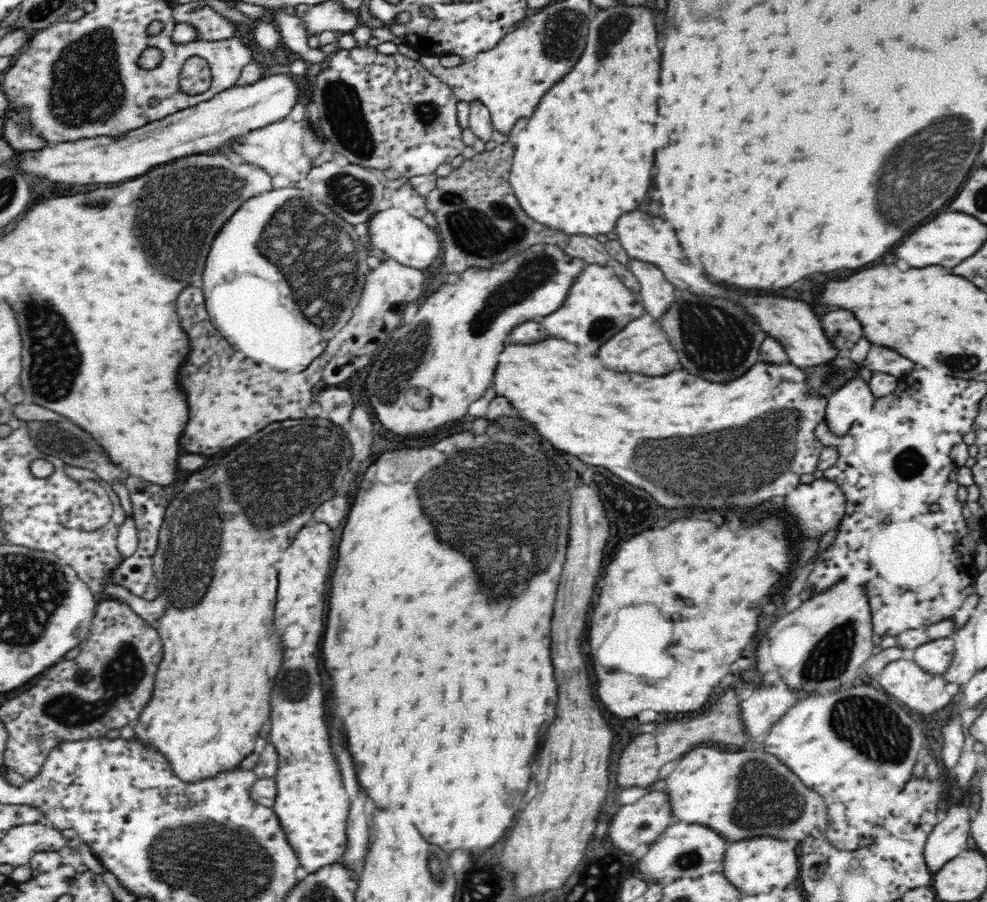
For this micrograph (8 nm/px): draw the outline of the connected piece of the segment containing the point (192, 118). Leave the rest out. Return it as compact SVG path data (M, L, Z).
M274 74L259 78L250 84L238 84L228 90L219 92L210 100L200 103L198 106L184 109L174 115L167 116L146 126L135 128L120 136L97 136L89 139L57 143L40 153L25 152L20 154L20 162L14 168L19 168L24 174L37 176L37 179L47 177L54 183L66 182L66 184L96 184L96 182L120 182L132 176L142 176L150 168L159 167L170 163L180 156L194 155L198 153L213 153L232 136L242 136L248 132L272 124L288 117L294 110L294 106L302 98L302 84L294 82L287 74Z

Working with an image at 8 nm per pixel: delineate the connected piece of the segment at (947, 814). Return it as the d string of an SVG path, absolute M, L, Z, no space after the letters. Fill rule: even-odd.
M964 802L953 804L942 812L940 822L931 830L925 850L929 867L934 873L964 848L968 848L971 828L970 806Z

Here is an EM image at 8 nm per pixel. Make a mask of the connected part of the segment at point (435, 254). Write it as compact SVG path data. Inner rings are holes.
M392 206L377 212L369 223L371 244L412 268L424 270L432 266L443 252L443 241L437 226L428 226L422 217L414 216L405 209Z

